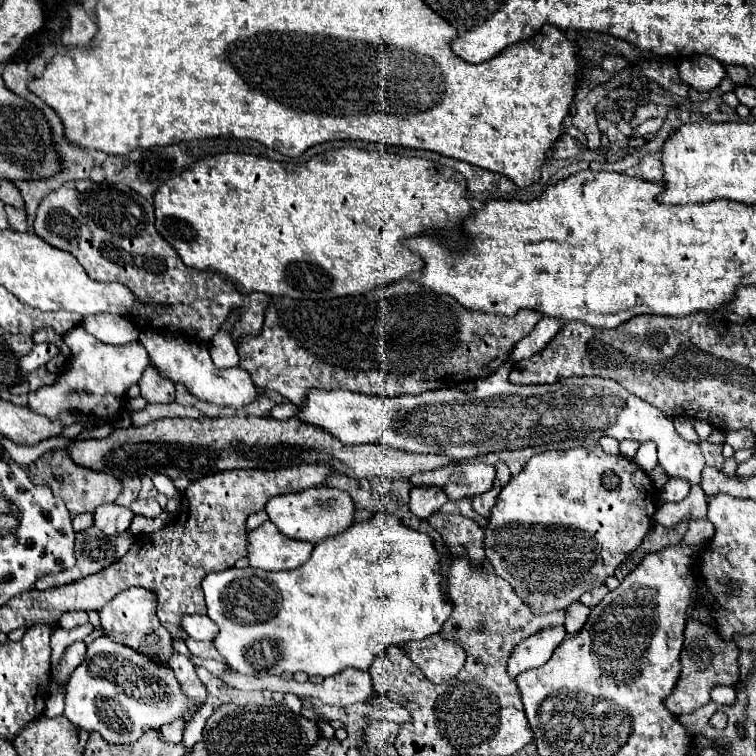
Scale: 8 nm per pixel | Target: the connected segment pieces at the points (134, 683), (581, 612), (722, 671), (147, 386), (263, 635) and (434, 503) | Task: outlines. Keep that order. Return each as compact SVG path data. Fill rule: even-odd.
M105 636L87 646L85 660L61 684L51 676L51 696L63 690L65 716L87 732L99 732L109 744L133 744L143 728L161 728L169 720L187 714L189 700L181 696L171 668L157 668L141 654L117 644Z
M581 602L569 604L569 608L565 610L565 632L569 636L579 632L583 628L583 624L587 622L587 616L589 616L589 608L585 604L581 604Z
M689 618L687 628L685 628L685 642L683 642L683 650L681 650L681 674L679 674L679 680L677 680L671 696L665 698L665 708L673 716L691 714L709 702L709 692L717 684L735 686L739 682L737 656L739 656L739 648L735 642L725 644L725 642L717 640L713 626L703 624L695 618Z
M155 366L145 368L141 380L139 380L139 388L141 388L141 396L149 402L161 402L161 404L169 404L175 400L175 386L171 380L163 378Z
M381 512L375 514L371 520L357 522L349 532L343 532L337 538L323 540L321 544L315 544L311 558L299 566L297 570L279 570L279 572L269 572L269 570L259 570L259 568L229 568L225 572L213 572L207 574L205 580L201 582L201 588L205 588L205 602L207 602L207 616L219 626L219 636L213 642L215 648L221 652L221 656L227 660L227 664L245 676L255 676L255 678L265 678L265 676L281 676L283 672L305 672L307 676L333 676L337 672L343 672L345 668L357 668L357 670L369 670L377 656L389 648L389 644L403 644L411 640L423 640L427 636L437 634L445 620L453 612L453 604L445 600L445 592L441 590L441 560L439 552L435 550L433 540L427 534L421 534L417 530L407 528L395 514Z
M415 486L411 490L411 500L409 500L409 508L415 516L419 518L427 518L429 514L437 512L445 502L447 502L447 494L437 488L437 486Z

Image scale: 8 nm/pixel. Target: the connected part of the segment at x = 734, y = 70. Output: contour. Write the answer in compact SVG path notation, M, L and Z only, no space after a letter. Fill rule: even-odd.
M725 66L725 70L727 70L727 78L729 78L735 86L747 84L749 72L747 72L745 68L741 68L741 66Z

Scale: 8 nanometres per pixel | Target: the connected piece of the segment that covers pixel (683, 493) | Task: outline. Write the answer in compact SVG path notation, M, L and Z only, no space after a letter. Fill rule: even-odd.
M672 478L660 495L665 502L679 502L689 494L690 487L687 480Z

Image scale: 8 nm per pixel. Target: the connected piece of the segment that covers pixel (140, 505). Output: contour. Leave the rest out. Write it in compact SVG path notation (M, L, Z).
M147 498L147 500L135 500L135 502L131 504L131 510L133 510L135 514L145 516L145 518L157 518L157 516L163 512L163 508L159 506L159 502L157 502L155 498Z

